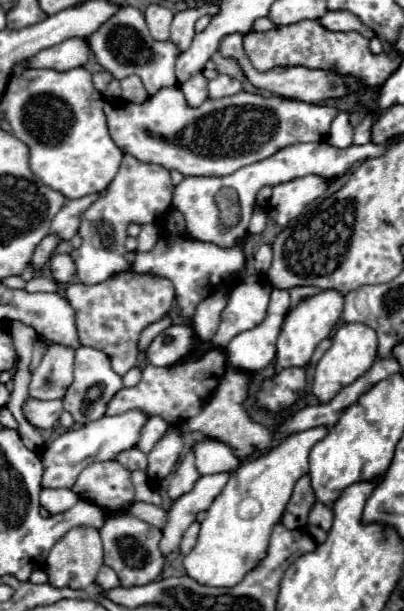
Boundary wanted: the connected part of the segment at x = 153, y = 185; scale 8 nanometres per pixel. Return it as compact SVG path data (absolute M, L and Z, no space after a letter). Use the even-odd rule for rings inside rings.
M124 154L122 166L116 178L112 180L112 184L82 214L82 222L78 230L78 234L82 236L82 246L72 250L70 254L76 264L78 280L82 284L98 284L110 278L112 274L118 274L130 268L124 258L126 256L124 240L126 240L128 224L156 222L156 218L160 220L172 204L172 190L174 190L174 184L170 180L170 172L164 166L146 164L136 160L130 154Z

